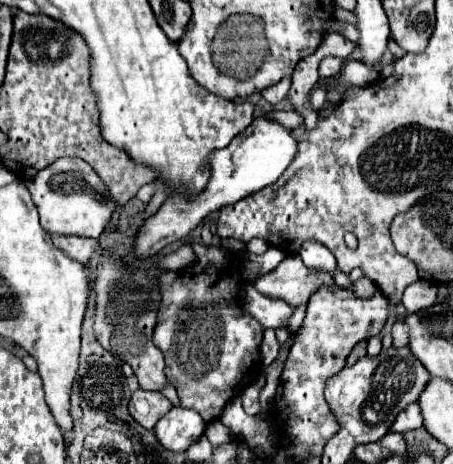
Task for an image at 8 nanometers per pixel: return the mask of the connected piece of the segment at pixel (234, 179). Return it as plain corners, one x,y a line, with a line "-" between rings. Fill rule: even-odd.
259,115
251,121
247,129
237,133
233,141
217,149
211,155
211,181
207,183
205,191
199,193
193,201
185,201
183,193
179,191
175,197
169,197
161,209
145,221
145,225
139,229
135,253
137,257
145,259
149,255
159,253
165,245
183,239
189,231
193,231
205,217
213,217
219,213
219,209
241,201
247,195
253,195
261,191
267,185
273,185
279,175
291,165
291,161
297,155
297,139
293,137
293,131
283,127
279,121
269,119
267,115

